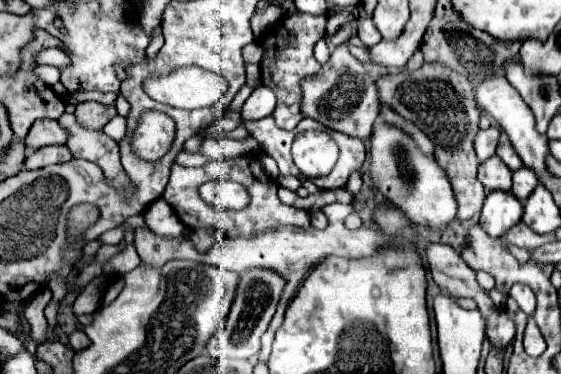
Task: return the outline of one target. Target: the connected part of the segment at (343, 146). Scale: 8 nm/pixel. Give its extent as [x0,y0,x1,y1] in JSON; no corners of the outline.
[313,132,365,190]

